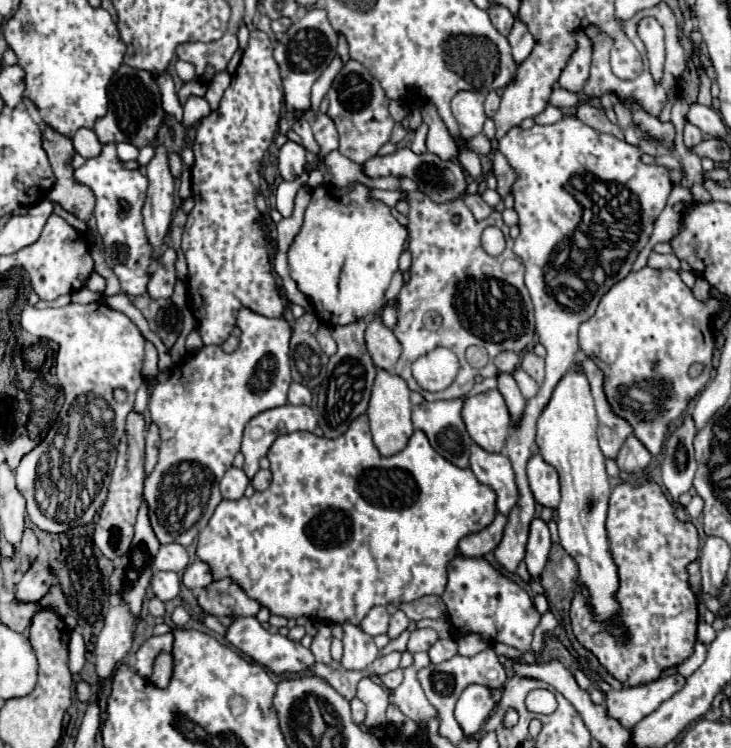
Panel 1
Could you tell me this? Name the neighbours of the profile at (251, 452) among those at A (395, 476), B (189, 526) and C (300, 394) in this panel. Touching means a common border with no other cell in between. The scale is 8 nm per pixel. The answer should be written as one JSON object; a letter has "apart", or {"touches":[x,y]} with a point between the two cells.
{"A":{"touches":[285,434]},"B":{"touches":[255,416]},"C":{"touches":[299,405]}}

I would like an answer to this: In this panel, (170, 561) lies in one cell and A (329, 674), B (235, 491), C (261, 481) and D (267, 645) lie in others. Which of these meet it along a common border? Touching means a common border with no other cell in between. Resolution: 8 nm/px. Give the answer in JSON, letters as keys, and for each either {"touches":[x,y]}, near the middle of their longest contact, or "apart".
{"A":"apart","B":"apart","C":"apart","D":"apart"}

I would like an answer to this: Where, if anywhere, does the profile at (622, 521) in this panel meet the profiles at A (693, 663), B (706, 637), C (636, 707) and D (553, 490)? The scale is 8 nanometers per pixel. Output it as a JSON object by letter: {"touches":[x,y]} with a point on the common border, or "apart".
{"A":{"touches":[688,656]},"B":{"touches":[696,631]},"C":{"touches":[642,684]},"D":"apart"}

